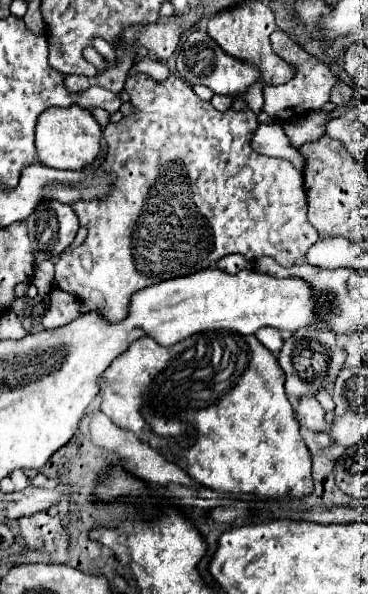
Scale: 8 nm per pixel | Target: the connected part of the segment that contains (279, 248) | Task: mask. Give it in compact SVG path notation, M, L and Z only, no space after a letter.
M133 74L127 84L125 90L131 96L131 104L137 108L135 114L125 116L121 122L117 124L109 124L103 130L103 138L107 142L107 158L103 168L93 170L93 172L109 172L115 176L115 184L113 184L113 192L109 194L109 198L105 202L75 202L71 204L73 210L79 216L79 222L85 224L89 228L89 234L85 238L85 242L77 248L65 250L59 258L59 262L55 264L55 280L53 280L53 288L63 290L73 294L75 298L81 300L81 312L97 312L101 314L107 322L121 322L125 320L125 314L129 312L129 302L131 296L147 286L153 286L157 282L175 278L175 276L185 276L203 268L209 268L211 264L215 264L219 258L239 252L243 254L249 262L261 256L273 256L281 266L293 266L299 258L305 256L307 248L313 246L319 240L317 230L309 224L307 220L307 202L305 202L305 192L303 192L303 182L301 182L301 172L283 158L271 158L271 156L261 156L257 154L251 144L249 144L249 136L251 132L257 128L257 116L247 110L247 112L217 112L211 102L203 102L199 100L193 90L189 88L189 84L185 84L179 76L169 76L165 82L155 82L151 80L147 74Z

